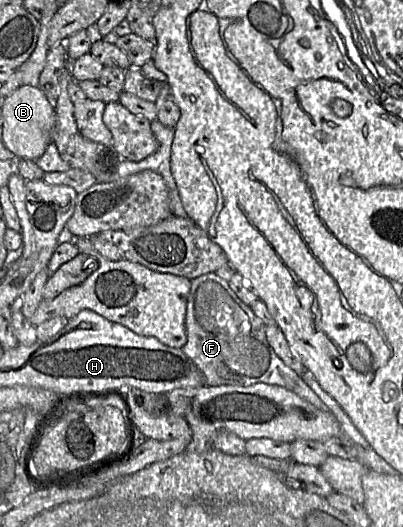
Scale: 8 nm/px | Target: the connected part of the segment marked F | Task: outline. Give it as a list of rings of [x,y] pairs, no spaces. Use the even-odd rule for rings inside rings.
[[[215,272],[191,280],[185,327],[187,341],[181,349],[203,374],[205,386],[250,386],[257,383],[280,386],[326,410],[310,386],[271,348],[266,337],[266,324]]]

